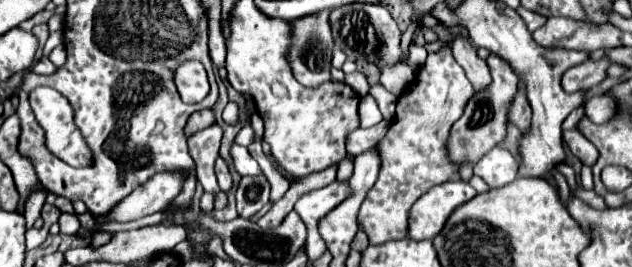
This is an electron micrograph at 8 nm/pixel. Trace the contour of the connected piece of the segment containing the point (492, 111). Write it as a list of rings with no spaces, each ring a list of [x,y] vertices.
[[[490,55],[486,59],[486,63],[492,69],[492,85],[484,93],[474,93],[474,97],[468,101],[468,105],[464,109],[464,115],[452,125],[450,137],[446,141],[448,157],[458,169],[462,167],[462,163],[476,165],[476,161],[480,161],[480,157],[484,157],[484,153],[488,153],[492,147],[496,147],[506,135],[508,105],[516,93],[518,79],[516,79],[514,69],[502,57]]]

